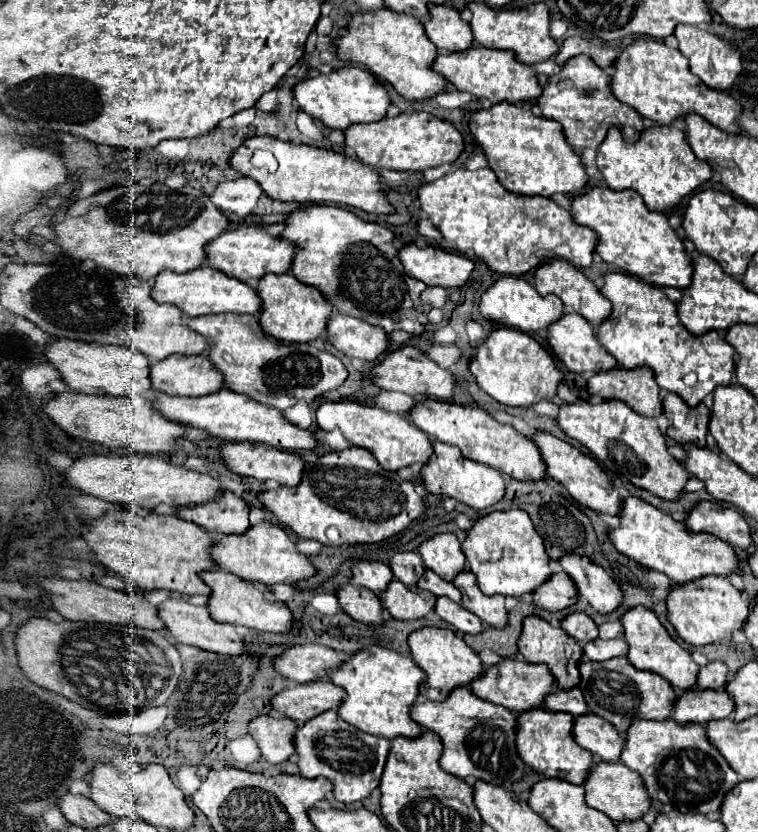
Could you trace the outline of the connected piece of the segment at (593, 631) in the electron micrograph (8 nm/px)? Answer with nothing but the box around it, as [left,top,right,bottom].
[561,612,599,644]

